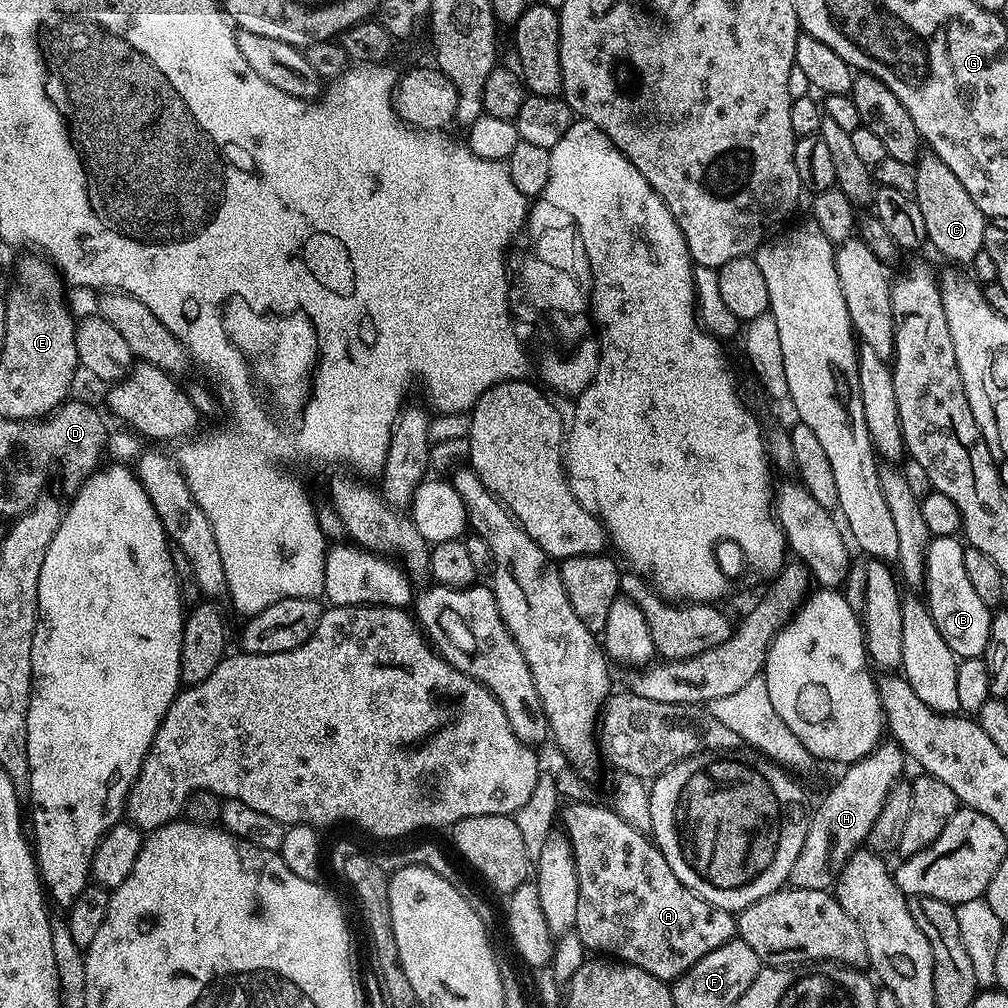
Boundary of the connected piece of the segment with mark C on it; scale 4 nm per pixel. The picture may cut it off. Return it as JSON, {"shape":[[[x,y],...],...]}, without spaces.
{"shape":[[[931,154],[923,156],[915,161],[913,180],[918,210],[922,210],[926,222],[927,243],[933,244],[953,265],[971,265],[974,254],[984,250],[985,214],[978,210],[974,198],[966,194],[966,186],[954,178],[954,170],[946,162]]]}

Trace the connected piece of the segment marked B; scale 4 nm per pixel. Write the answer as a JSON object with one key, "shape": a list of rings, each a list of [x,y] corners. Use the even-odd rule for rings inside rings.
{"shape":[[[956,536],[931,537],[924,558],[923,591],[928,592],[926,603],[934,626],[938,626],[938,634],[942,634],[952,653],[957,658],[983,657],[990,638],[993,609],[982,602],[982,598],[978,598],[978,593],[966,575],[964,550],[965,545]]]}

